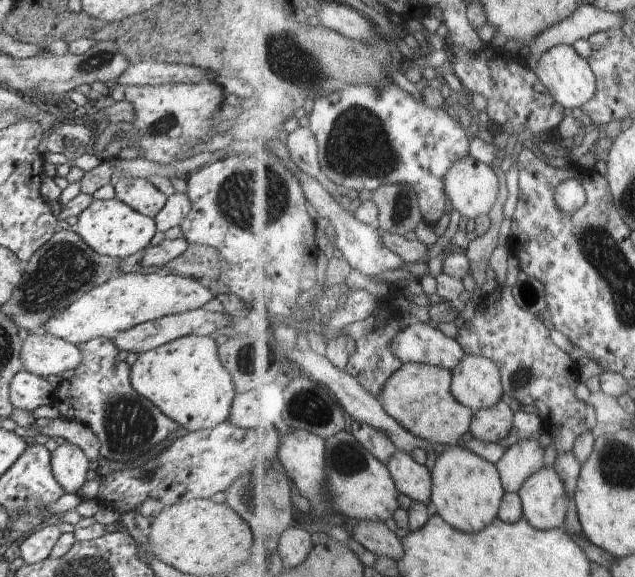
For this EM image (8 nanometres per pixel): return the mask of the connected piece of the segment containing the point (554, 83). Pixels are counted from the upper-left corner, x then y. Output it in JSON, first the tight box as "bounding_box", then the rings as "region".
{"bounding_box":[536,45,600,108],"region":[[[561,45],[539,60],[536,70],[543,82],[549,86],[555,98],[562,102],[567,108],[582,108],[591,102],[599,92],[600,83],[595,67],[590,59],[585,58],[575,45]]]}

